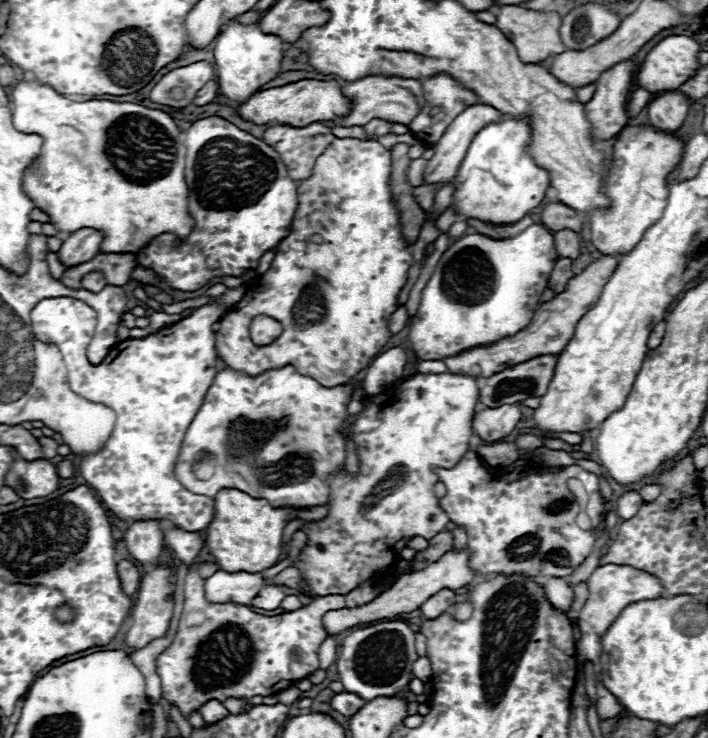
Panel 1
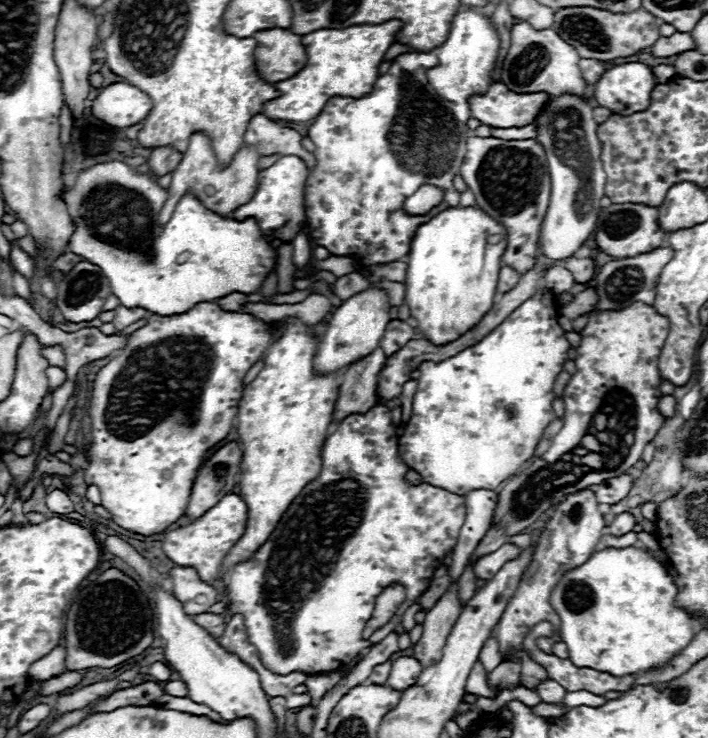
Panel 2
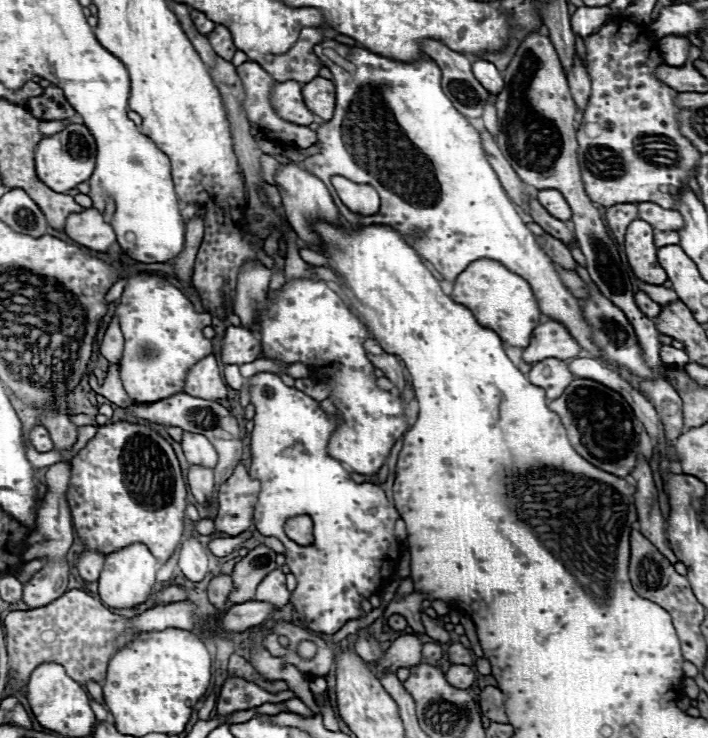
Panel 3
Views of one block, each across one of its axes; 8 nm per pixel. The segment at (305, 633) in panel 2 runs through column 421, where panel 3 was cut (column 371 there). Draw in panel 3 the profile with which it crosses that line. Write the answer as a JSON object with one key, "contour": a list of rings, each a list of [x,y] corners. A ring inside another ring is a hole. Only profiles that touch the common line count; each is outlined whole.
{"contour":[[[258,372],[250,380],[252,404],[256,406],[254,430],[252,430],[252,466],[250,476],[260,482],[258,500],[254,504],[254,526],[264,536],[276,536],[286,548],[286,564],[296,576],[298,586],[292,592],[292,606],[298,612],[302,626],[322,632],[336,634],[346,622],[362,616],[360,602],[376,594],[396,570],[396,556],[400,558],[400,546],[396,544],[394,524],[400,518],[396,508],[388,502],[384,490],[374,484],[356,484],[350,472],[328,454],[330,436],[336,430],[336,420],[320,408],[320,402],[308,394],[286,386],[278,374]],[[308,514],[314,522],[314,542],[310,546],[298,546],[284,534],[284,524],[292,516]]]}

